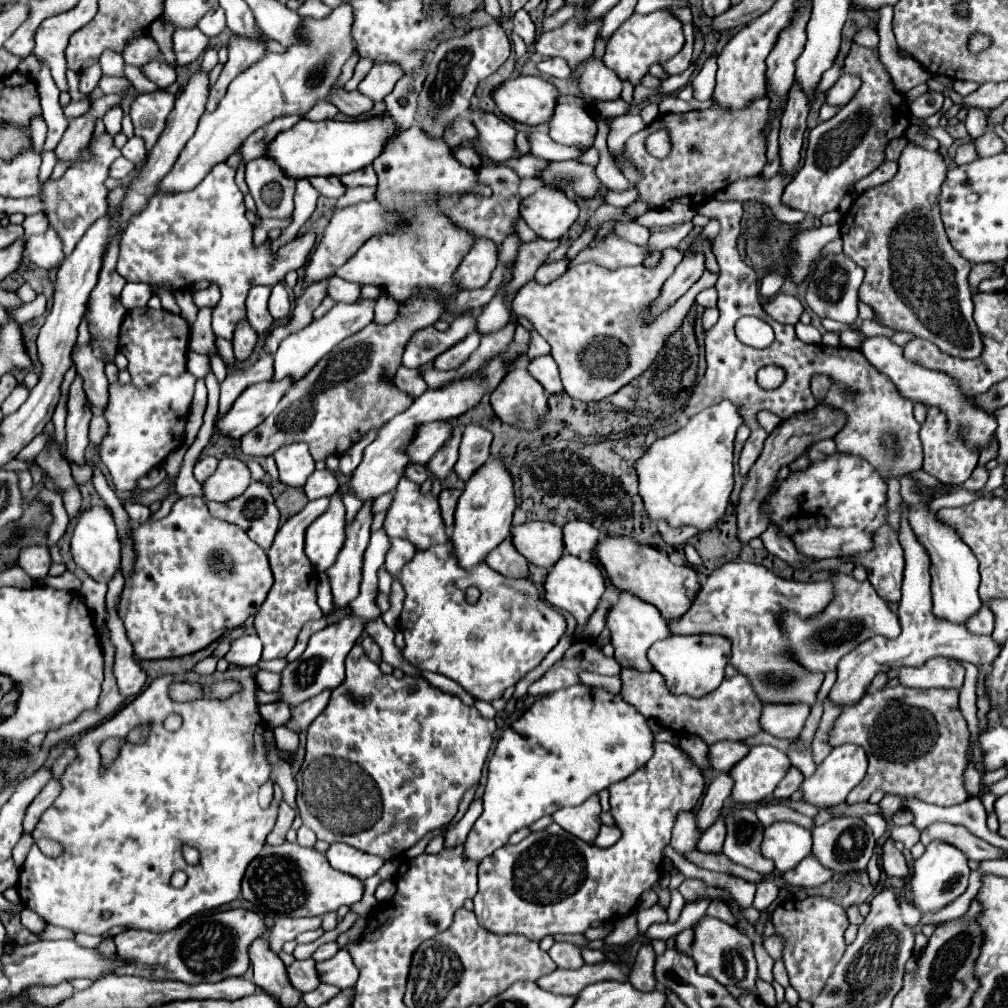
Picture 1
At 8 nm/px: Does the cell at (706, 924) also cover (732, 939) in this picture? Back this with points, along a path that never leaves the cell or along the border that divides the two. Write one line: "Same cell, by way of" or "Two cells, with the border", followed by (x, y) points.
Same cell, by way of (727, 939)

